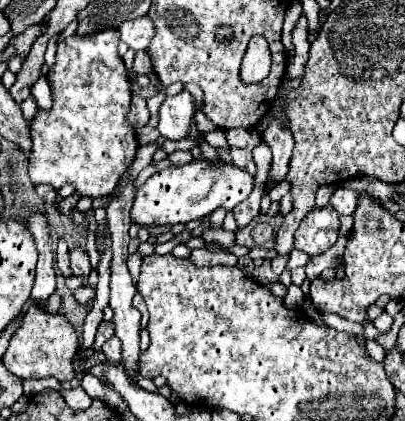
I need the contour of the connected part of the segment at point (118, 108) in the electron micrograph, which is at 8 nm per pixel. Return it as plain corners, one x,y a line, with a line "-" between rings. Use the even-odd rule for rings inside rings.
101,29
87,37
67,37
57,45
57,61
53,65
53,105
49,111
39,109
31,121
33,155
29,159
29,177
37,183
49,183
61,189
65,183
73,183
81,195
107,197
117,187
121,173
133,161
137,151
137,137
127,127
127,107
131,101
131,81
123,59
117,55
119,43
117,29

